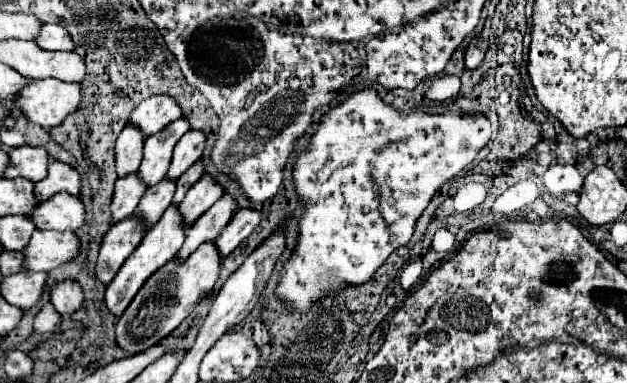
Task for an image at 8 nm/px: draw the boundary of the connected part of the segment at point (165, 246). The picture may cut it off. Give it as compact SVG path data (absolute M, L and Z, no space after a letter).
M169 206L165 210L165 214L161 216L161 220L143 236L141 244L135 248L135 252L123 262L123 266L119 268L117 276L111 280L111 284L107 286L107 292L105 292L105 308L115 316L119 318L125 308L131 304L131 300L135 298L135 292L139 292L139 288L147 282L149 276L153 276L159 268L163 268L163 264L167 264L171 258L175 258L177 250L181 248L181 244L185 242L185 234L187 234L187 228L181 224L181 216L179 216L179 210L177 206Z

